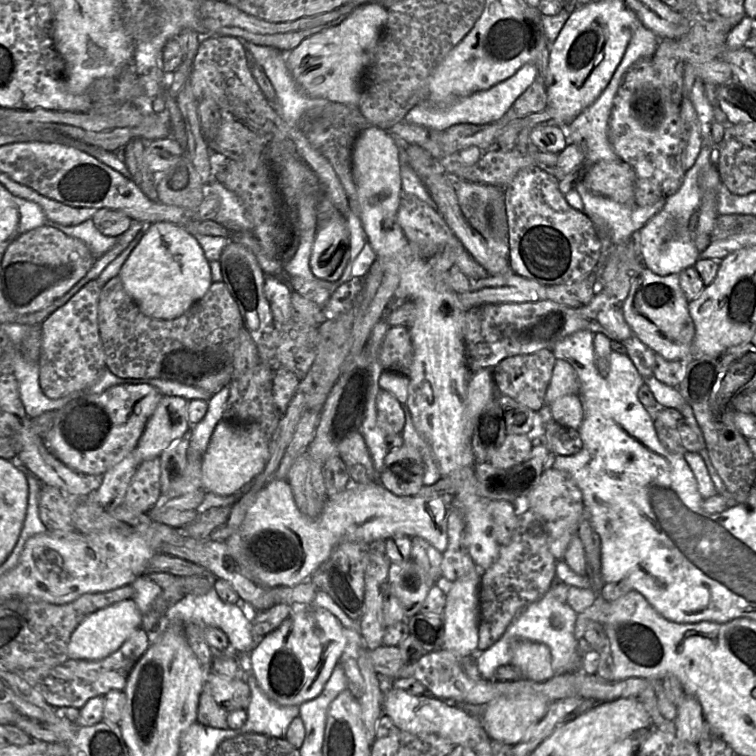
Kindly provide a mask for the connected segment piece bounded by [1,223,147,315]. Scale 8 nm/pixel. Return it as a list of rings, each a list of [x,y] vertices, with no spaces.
[[[131,224],[118,238],[116,244],[102,257],[96,259],[87,245],[62,231],[42,226],[34,228],[14,240],[6,249],[1,264],[1,286],[11,309],[18,315],[26,315],[49,306],[63,297],[81,279],[85,284],[97,279],[117,256],[124,252],[138,234],[145,232],[147,225]]]

